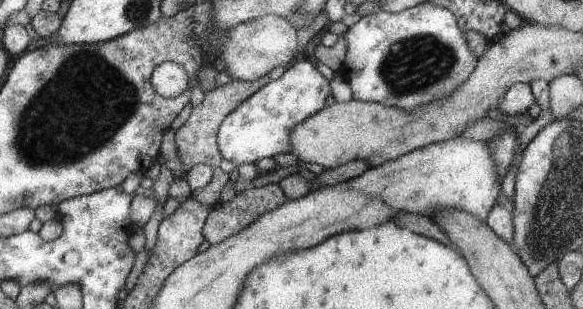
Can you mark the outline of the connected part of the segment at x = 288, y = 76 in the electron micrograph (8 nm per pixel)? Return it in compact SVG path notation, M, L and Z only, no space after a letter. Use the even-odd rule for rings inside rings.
M302 58L294 65L287 66L286 72L262 86L253 96L244 100L230 112L218 130L218 145L221 154L233 161L237 168L247 163L255 163L263 158L273 158L281 153L289 153L290 130L326 106L326 98L331 94L331 82Z

